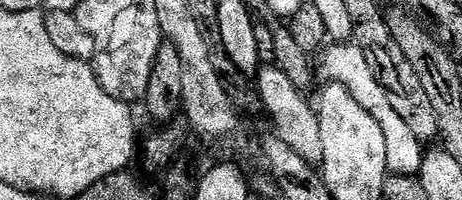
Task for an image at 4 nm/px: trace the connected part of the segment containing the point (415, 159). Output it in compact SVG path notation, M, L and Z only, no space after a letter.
M350 41L330 45L326 56L322 59L322 71L327 75L325 78L329 82L344 85L344 89L348 89L348 93L352 93L352 97L356 97L356 101L360 101L360 105L364 105L364 109L368 109L372 117L376 117L376 125L384 129L384 141L388 145L387 172L391 175L417 176L422 169L424 145L413 136L412 129L408 129L408 125L396 114L396 109L392 109L392 103L388 101L388 93L380 85L380 81L376 81L372 69L368 69L368 61L364 61L364 53L360 53L360 49Z

